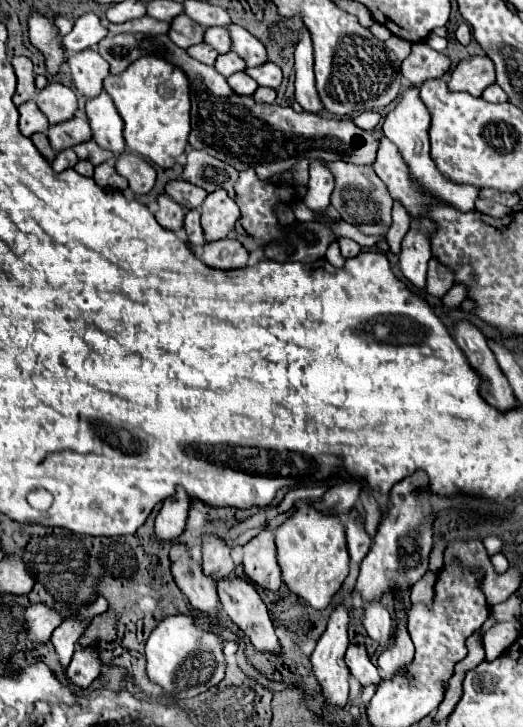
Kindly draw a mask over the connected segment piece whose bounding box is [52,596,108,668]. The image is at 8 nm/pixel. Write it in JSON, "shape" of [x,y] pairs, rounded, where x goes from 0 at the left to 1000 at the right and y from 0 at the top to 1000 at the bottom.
{"shape":[[[191,820],[184,828],[176,828],[172,834],[164,834],[164,842],[153,845],[138,845],[134,850],[126,850],[99,872],[99,886],[115,902],[119,916],[126,919],[134,913],[134,905],[141,900],[145,883],[149,878],[161,872],[161,867],[172,861],[172,853],[195,842],[207,839],[207,828],[199,820]]]}

